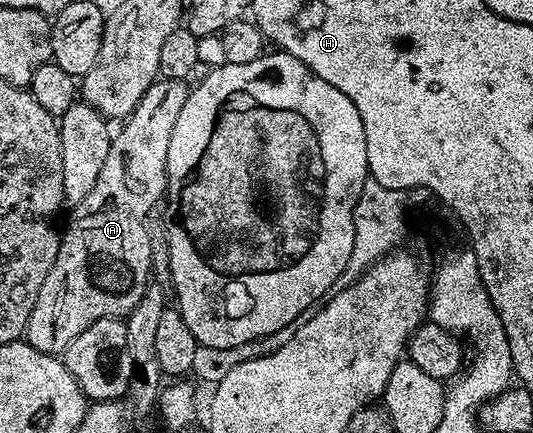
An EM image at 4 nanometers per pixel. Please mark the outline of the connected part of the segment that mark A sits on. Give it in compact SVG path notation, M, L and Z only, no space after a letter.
M157 79L150 90L142 94L142 102L138 102L136 109L123 121L124 129L113 135L106 162L102 162L102 170L98 173L98 182L94 182L90 194L71 209L68 229L63 229L60 238L58 258L54 258L54 266L50 274L46 274L46 282L42 282L42 290L38 290L38 302L34 302L26 329L26 343L34 346L34 350L59 357L86 326L102 318L127 318L142 302L152 275L154 236L148 233L148 215L159 200L161 203L165 199L168 191L170 138L178 114L182 114L182 106L186 106L189 91L189 85L183 80Z

